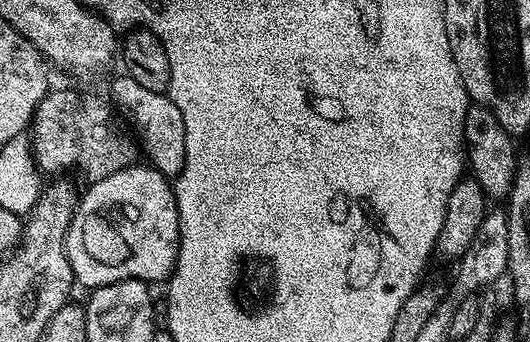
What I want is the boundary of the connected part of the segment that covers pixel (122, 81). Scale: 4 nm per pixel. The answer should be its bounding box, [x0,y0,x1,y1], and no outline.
[110,73,185,179]

